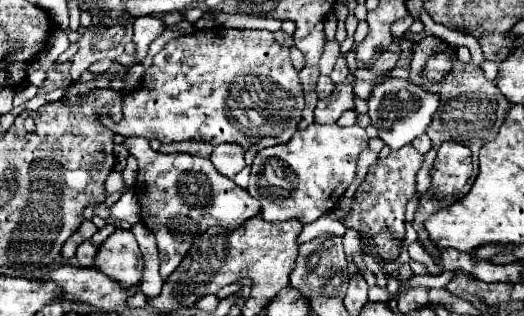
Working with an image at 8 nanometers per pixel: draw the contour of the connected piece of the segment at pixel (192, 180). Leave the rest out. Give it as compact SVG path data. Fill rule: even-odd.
M125 138L125 146L139 162L135 194L141 204L141 218L157 238L161 278L169 278L179 268L193 240L207 228L223 226L231 230L261 210L259 200L255 200L245 188L237 186L231 178L221 176L209 158L185 152L161 154L153 148L145 148L143 138Z

